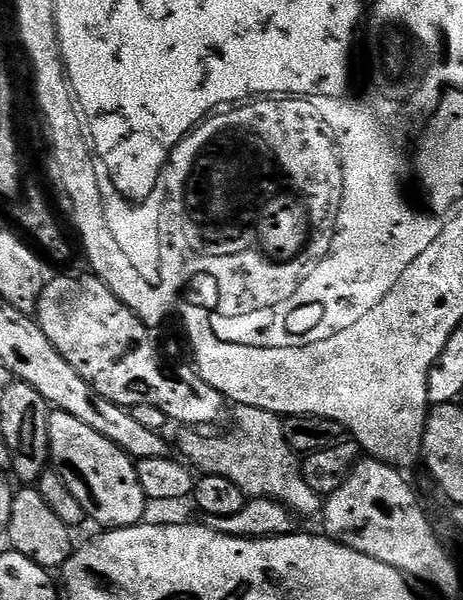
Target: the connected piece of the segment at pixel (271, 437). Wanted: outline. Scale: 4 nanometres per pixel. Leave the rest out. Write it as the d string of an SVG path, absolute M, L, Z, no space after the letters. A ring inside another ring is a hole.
M236 406L233 419L234 415L235 428L224 435L206 435L203 429L180 430L178 454L196 472L229 477L249 497L278 497L292 508L300 507L305 514L318 516L321 496L307 483L300 456L285 441L283 419L256 407Z

